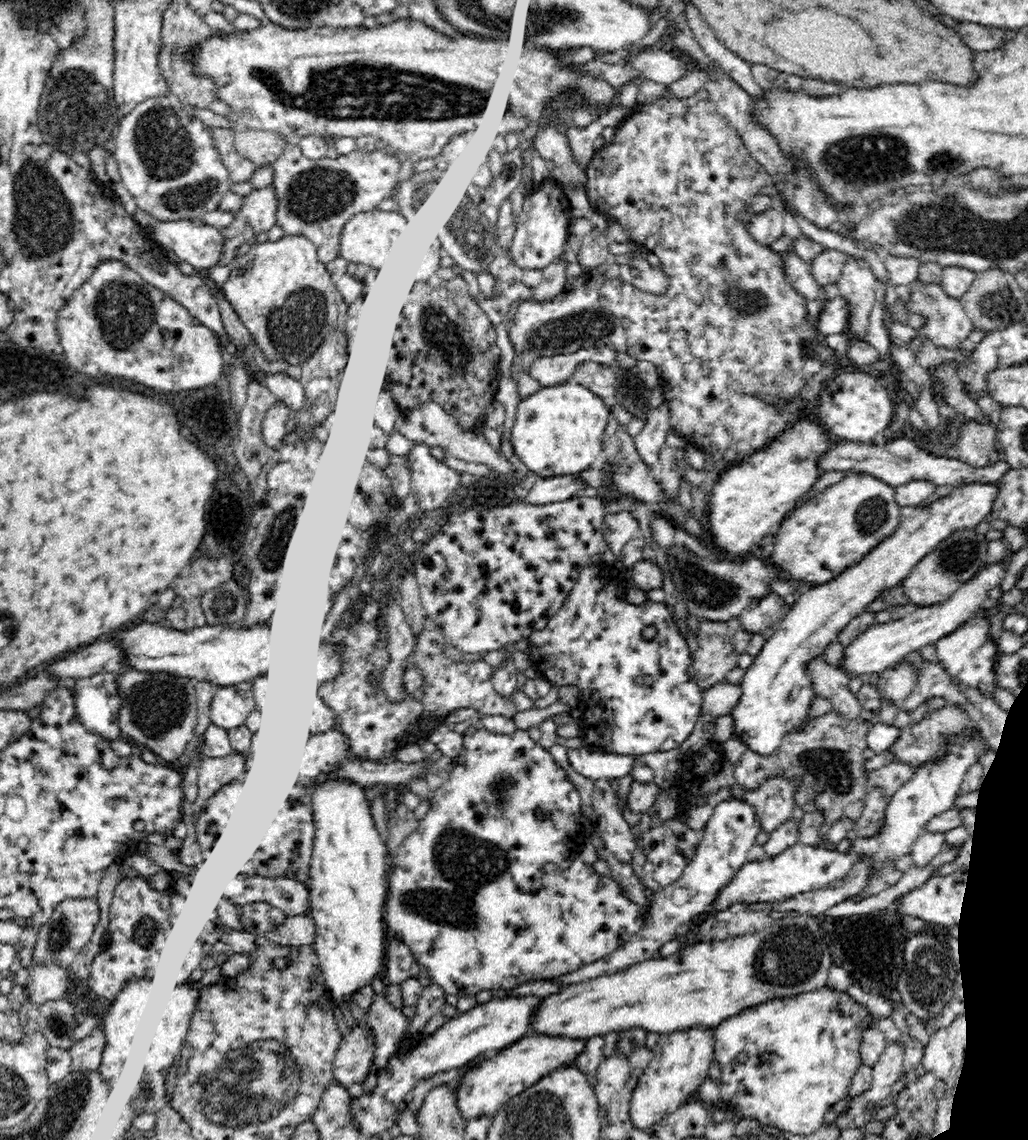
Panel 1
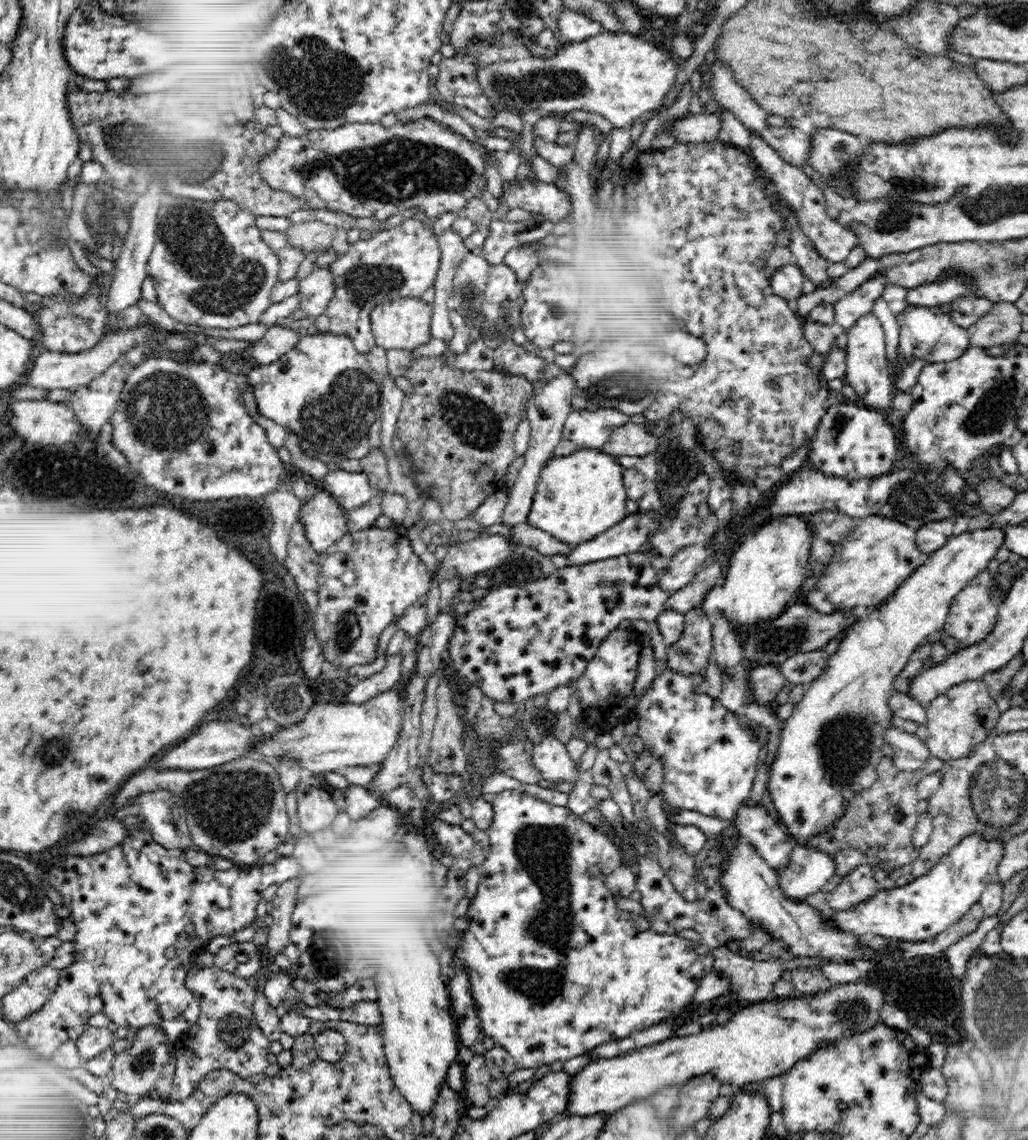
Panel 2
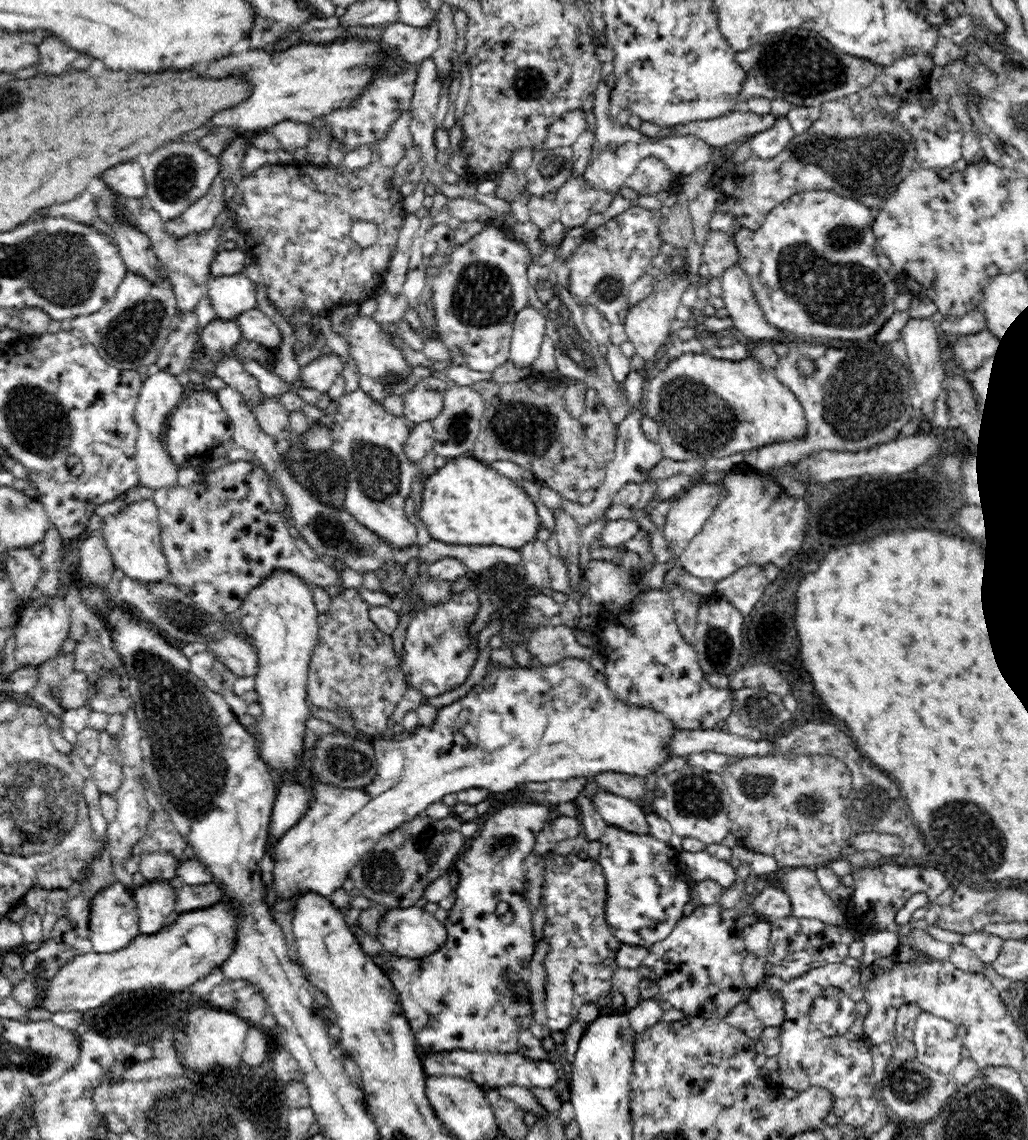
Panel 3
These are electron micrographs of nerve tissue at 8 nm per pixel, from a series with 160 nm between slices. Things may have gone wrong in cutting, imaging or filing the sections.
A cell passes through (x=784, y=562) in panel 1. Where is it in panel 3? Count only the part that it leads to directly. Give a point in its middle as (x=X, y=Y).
(x=131, y=537)

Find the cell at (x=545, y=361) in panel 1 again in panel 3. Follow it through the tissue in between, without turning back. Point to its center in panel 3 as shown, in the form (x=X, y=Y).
(x=422, y=404)

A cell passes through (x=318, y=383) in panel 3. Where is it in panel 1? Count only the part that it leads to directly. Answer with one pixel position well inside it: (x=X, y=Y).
(x=639, y=273)

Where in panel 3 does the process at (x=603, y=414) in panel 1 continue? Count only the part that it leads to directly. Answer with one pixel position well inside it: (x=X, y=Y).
(x=466, y=503)

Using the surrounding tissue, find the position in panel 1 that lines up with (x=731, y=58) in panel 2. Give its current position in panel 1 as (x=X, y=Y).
(x=726, y=4)

